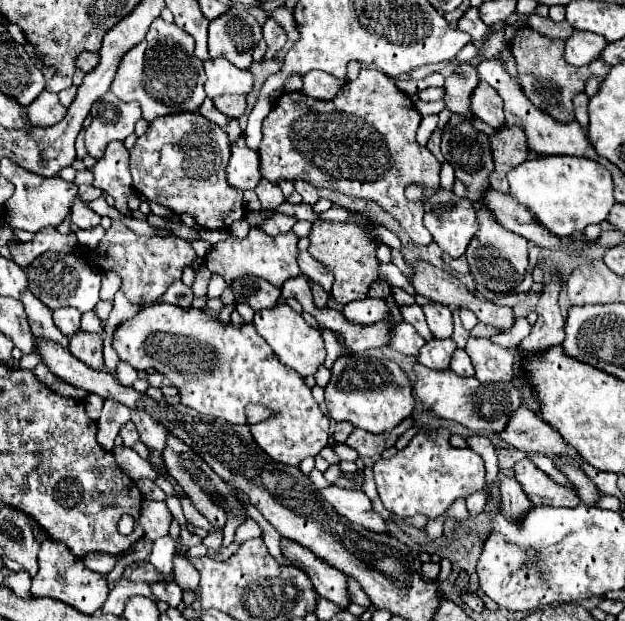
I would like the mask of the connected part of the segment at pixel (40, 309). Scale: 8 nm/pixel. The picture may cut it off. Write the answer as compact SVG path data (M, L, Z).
M26 291L20 301L24 303L28 321L30 321L30 325L32 325L32 333L34 333L38 339L50 339L50 341L62 345L64 349L68 349L68 337L62 335L60 329L54 325L54 321L52 321L52 311L50 311L42 301L38 301L30 291Z

